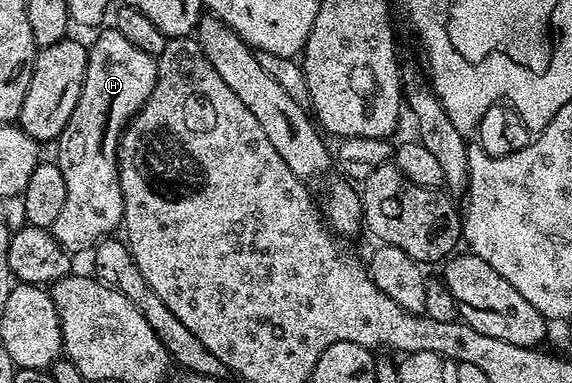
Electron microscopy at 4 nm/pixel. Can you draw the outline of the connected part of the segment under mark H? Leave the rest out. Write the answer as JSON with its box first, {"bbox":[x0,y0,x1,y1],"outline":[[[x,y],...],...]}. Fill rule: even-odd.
{"bbox":[49,26,159,249],"outline":[[[114,26],[104,27],[99,34],[95,41],[90,41],[81,98],[77,98],[77,106],[73,106],[73,114],[59,135],[59,149],[54,156],[61,174],[65,174],[67,204],[49,230],[66,249],[72,247],[71,236],[79,244],[94,246],[122,225],[119,140],[127,123],[149,98],[159,77],[156,57],[145,54],[145,50],[137,50],[137,46],[133,46],[133,42],[124,38]]]}

